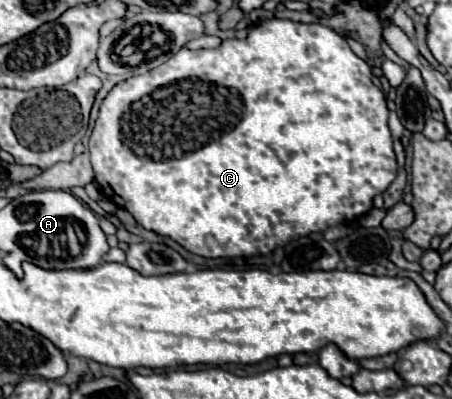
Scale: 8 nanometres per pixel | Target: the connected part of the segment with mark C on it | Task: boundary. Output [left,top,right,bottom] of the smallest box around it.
[88,18,398,258]

